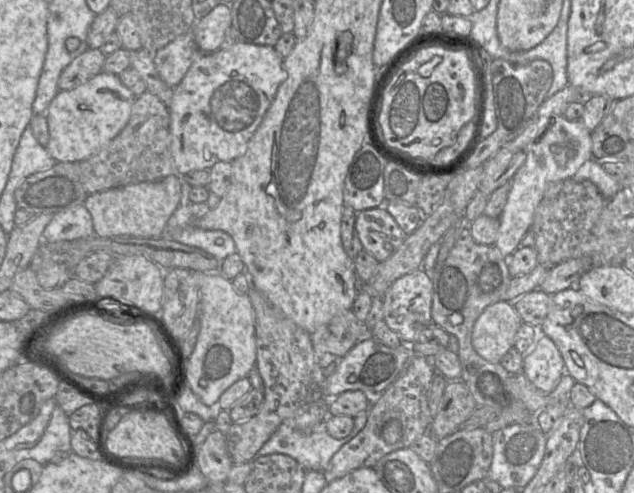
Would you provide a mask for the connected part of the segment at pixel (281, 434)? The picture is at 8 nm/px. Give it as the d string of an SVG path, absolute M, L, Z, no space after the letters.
M363 410L354 417L354 427L351 433L342 439L330 436L326 430L325 422L316 425L310 434L292 428L286 424L281 424L273 433L269 440L258 451L257 456L267 456L271 454L283 454L293 458L304 471L323 472L334 454L346 443L352 440L365 426L368 419L369 410Z

